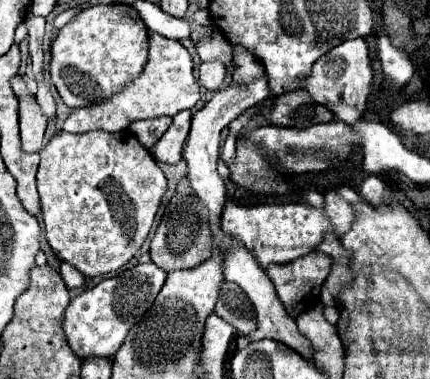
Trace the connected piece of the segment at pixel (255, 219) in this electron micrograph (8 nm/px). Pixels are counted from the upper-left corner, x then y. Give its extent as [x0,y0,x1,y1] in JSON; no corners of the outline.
[221,191,353,267]

